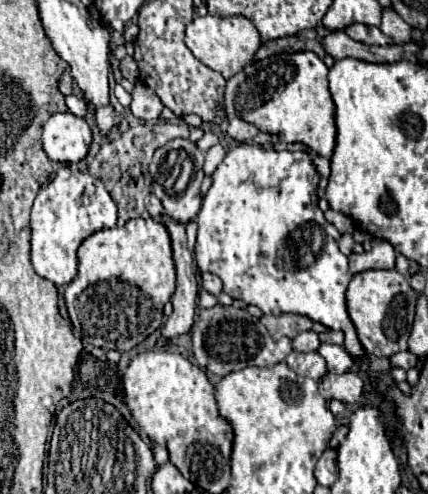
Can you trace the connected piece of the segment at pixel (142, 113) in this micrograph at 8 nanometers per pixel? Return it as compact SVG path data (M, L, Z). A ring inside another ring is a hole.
M138 81L132 91L132 103L130 103L132 115L142 121L154 121L160 117L162 109L164 109L164 105L160 103L158 95L154 91L150 91L142 81Z

